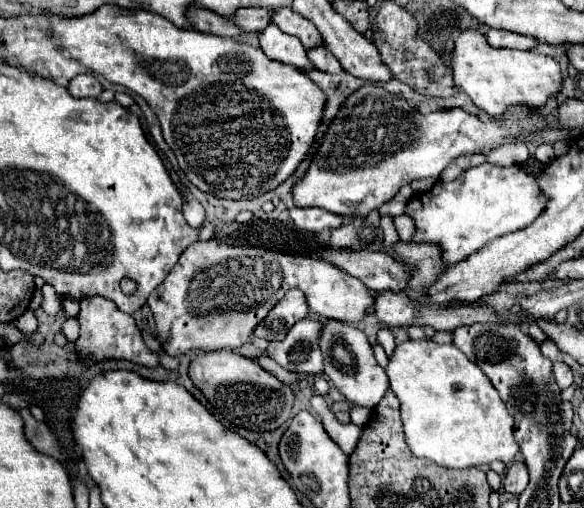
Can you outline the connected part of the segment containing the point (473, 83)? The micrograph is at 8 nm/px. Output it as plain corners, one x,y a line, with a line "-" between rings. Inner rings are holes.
465,29
459,35
451,51
451,69
455,87
467,93
481,111
493,117
517,103
541,109
551,95
561,91
561,69
555,59
533,51
495,49
487,45
487,37
479,29

